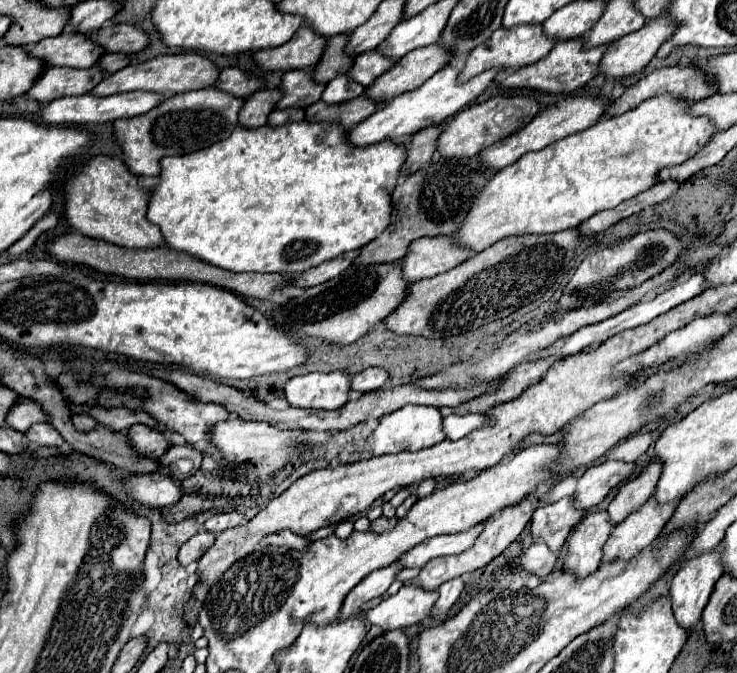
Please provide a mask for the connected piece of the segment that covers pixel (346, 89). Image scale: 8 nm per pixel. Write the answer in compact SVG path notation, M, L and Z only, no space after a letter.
M339 75L335 77L333 81L327 83L325 91L323 91L323 101L327 105L339 105L339 103L345 103L345 101L351 101L355 97L359 97L363 93L363 85L357 85L355 81L349 81L347 75Z

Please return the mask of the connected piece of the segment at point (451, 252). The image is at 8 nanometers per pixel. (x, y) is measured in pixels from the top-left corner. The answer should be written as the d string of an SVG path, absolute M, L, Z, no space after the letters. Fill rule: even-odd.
M421 237L409 245L407 255L399 263L403 279L415 283L445 273L471 255L473 253L459 253L459 249L453 249L449 237Z

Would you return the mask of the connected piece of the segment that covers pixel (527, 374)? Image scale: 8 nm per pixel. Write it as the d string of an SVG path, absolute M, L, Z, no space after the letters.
M551 355L545 359L537 359L537 361L527 361L521 363L517 369L513 369L511 373L505 375L505 385L501 385L501 389L493 391L493 393L485 393L485 397L475 397L473 401L459 405L457 409L439 409L443 417L447 415L467 415L467 413L487 413L493 405L505 403L505 401L513 401L515 397L519 397L527 387L537 385L541 381L541 377L547 373L547 369L559 361L563 361L565 357L561 355Z

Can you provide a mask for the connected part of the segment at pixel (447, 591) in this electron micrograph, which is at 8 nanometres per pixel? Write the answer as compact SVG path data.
M453 579L453 581L443 583L439 587L439 599L435 601L435 605L431 609L431 617L435 617L435 619L445 617L445 613L453 607L453 603L461 595L461 591L463 591L463 579Z

